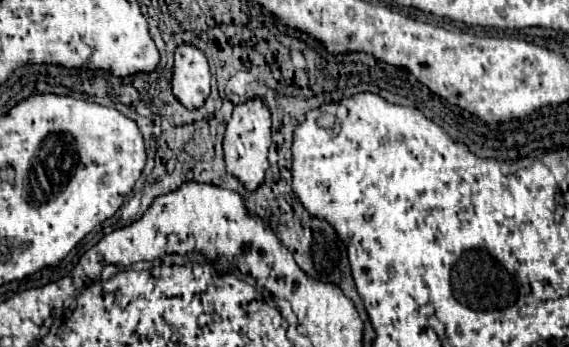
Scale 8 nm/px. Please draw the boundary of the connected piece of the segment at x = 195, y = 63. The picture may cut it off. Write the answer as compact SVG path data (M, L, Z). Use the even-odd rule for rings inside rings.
M181 43L175 49L175 65L173 65L173 93L187 107L201 107L209 95L209 65L207 57L201 49L191 43Z

